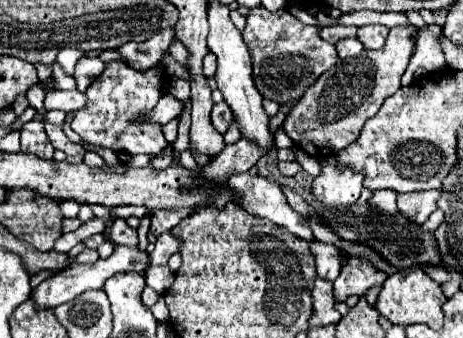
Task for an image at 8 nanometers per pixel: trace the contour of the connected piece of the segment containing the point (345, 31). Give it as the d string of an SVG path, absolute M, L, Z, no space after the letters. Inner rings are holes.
M327 26L327 28L321 28L321 36L323 40L331 42L331 44L337 44L337 40L341 38L353 38L357 32L355 26Z

